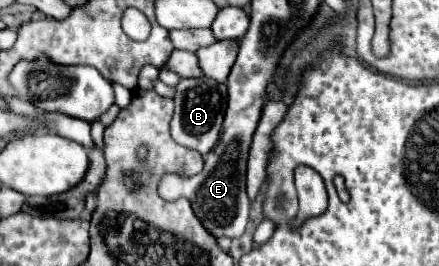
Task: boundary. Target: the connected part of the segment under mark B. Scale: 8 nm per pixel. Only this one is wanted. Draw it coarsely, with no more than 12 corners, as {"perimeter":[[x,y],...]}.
{"perimeter":[[180,79],[172,137],[202,155],[218,141],[226,85]]}

